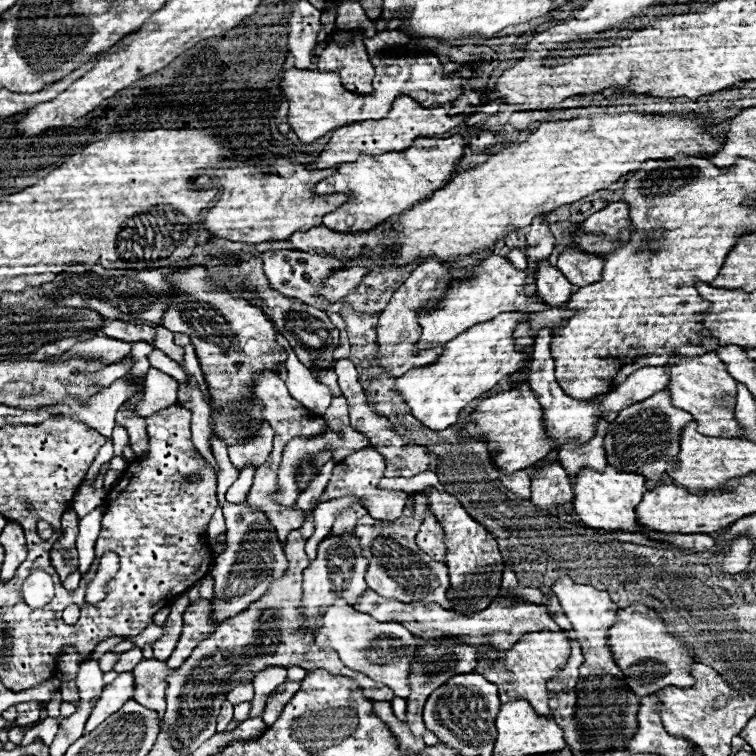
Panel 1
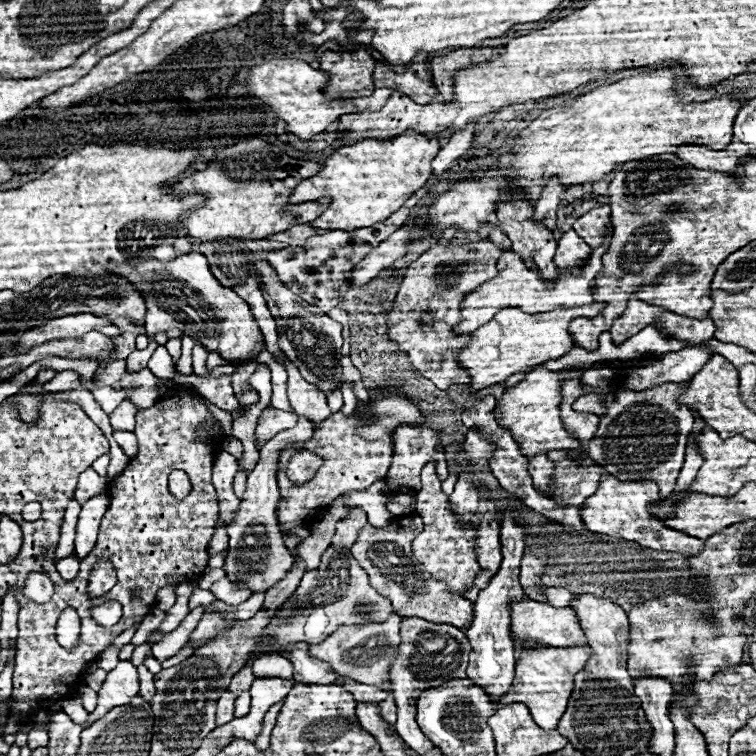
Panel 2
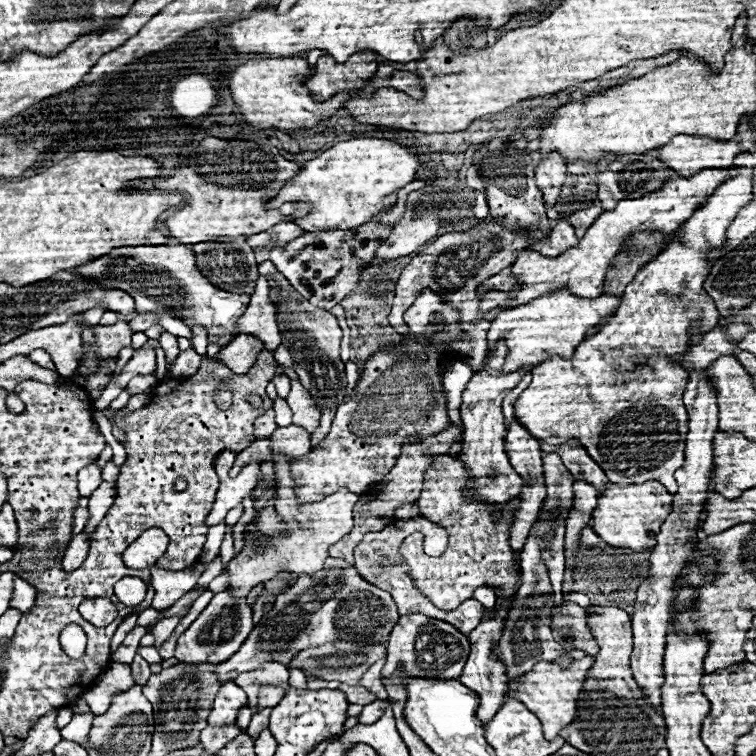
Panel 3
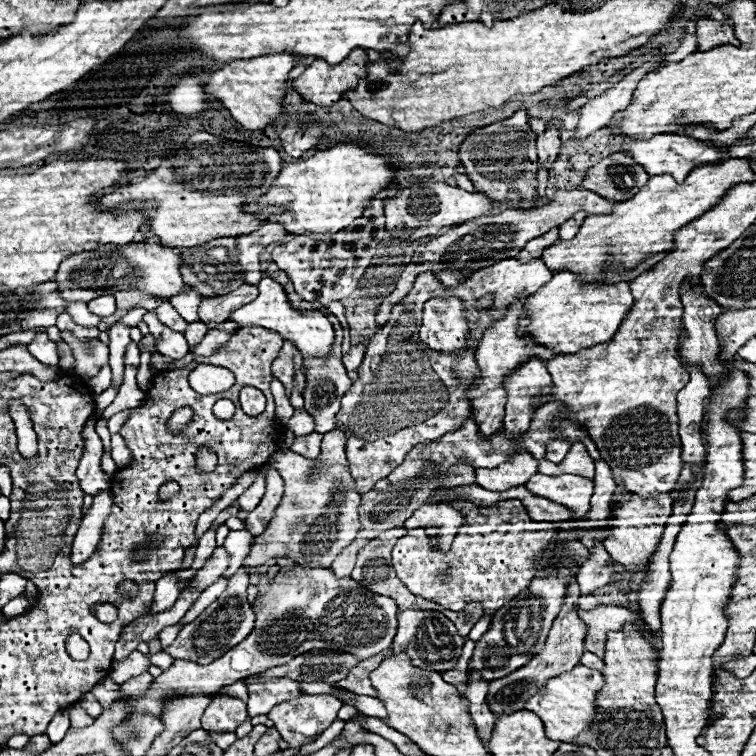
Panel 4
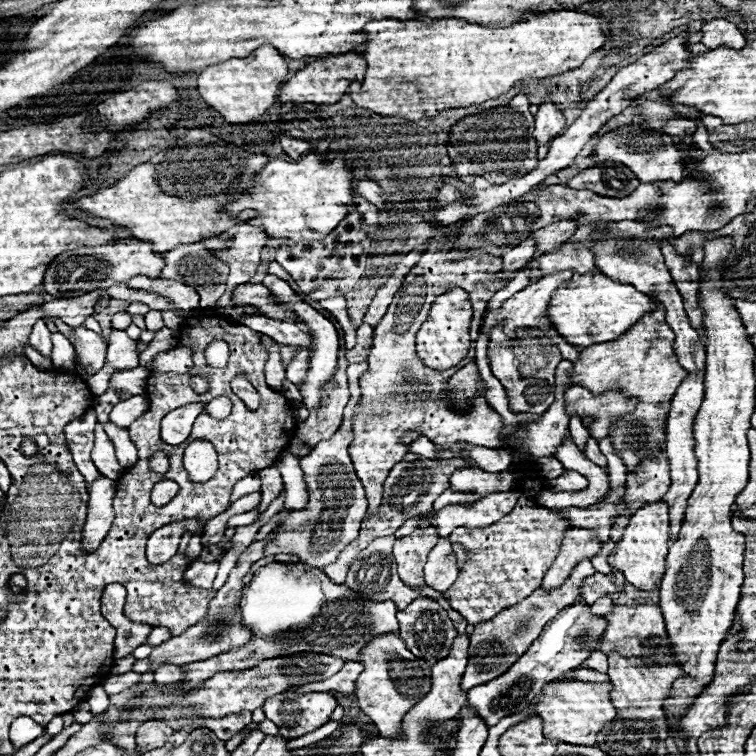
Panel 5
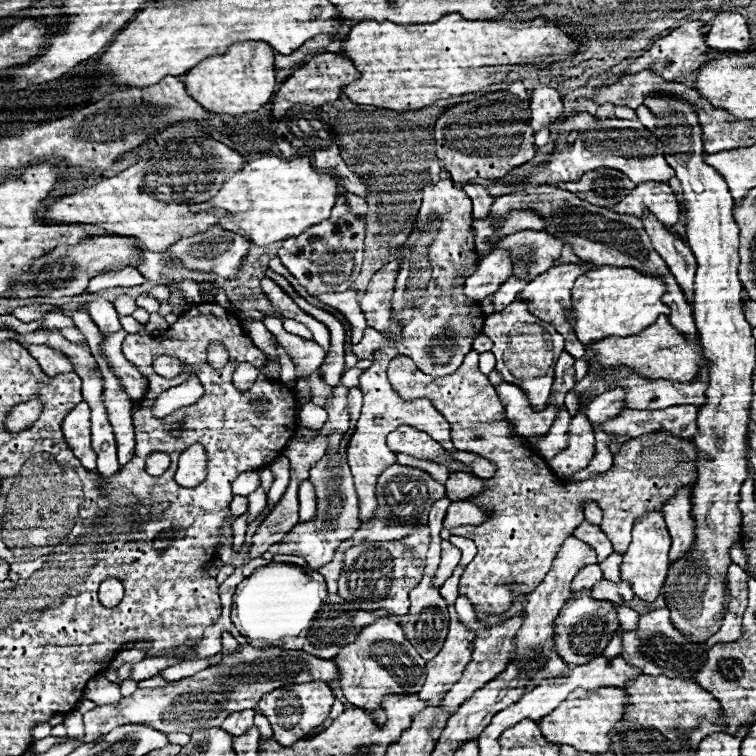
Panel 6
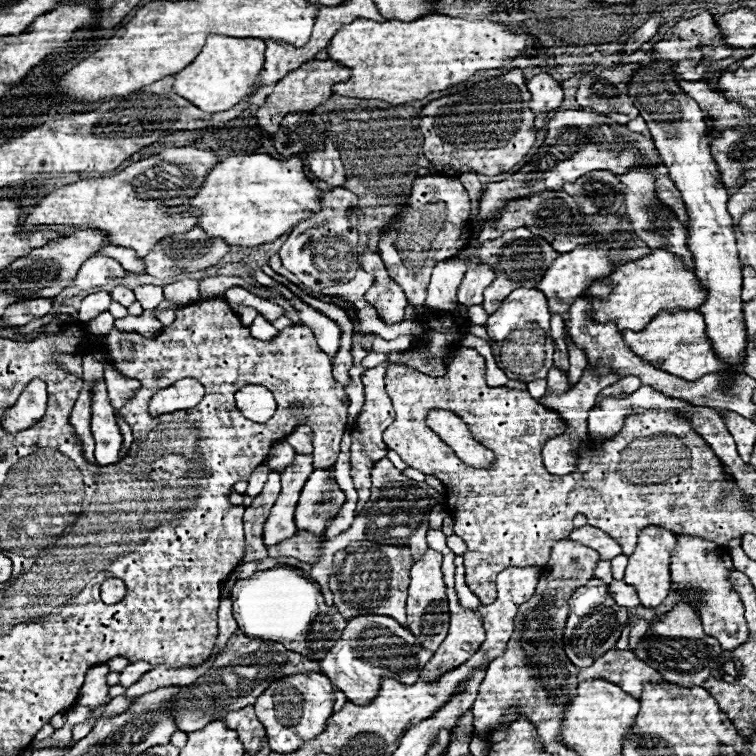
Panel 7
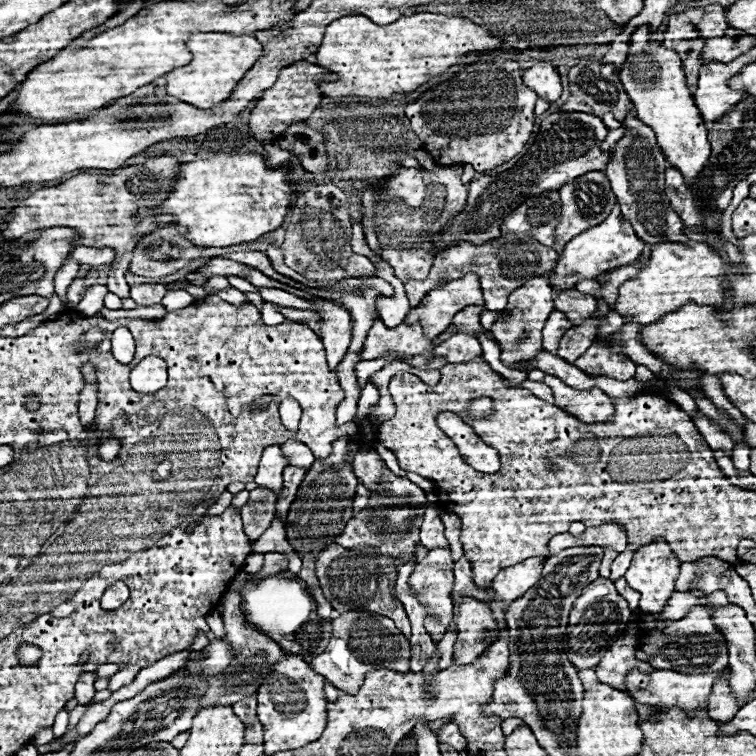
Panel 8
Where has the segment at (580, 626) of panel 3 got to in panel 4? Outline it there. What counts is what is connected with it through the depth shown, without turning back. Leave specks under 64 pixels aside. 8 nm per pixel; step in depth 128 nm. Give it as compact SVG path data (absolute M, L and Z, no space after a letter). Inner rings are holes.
M600 604L594 610L580 610L580 618L588 624L588 652L594 652L598 658L604 656L606 650L606 634L610 630L624 630L626 624L632 624L642 636L650 638L650 630L644 624L640 612L628 610L624 606L604 606Z

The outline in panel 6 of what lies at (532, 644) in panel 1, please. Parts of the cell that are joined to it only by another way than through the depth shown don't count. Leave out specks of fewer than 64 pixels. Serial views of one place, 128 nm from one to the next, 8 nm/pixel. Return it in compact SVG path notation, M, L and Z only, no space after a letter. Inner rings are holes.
M604 686L604 688L594 688L594 690L574 690L568 694L568 698L554 708L548 716L540 720L540 730L544 738L552 744L566 744L574 746L580 752L588 754L604 754L610 750L612 740L612 728L622 720L626 712L626 700L628 694L622 688L614 686Z

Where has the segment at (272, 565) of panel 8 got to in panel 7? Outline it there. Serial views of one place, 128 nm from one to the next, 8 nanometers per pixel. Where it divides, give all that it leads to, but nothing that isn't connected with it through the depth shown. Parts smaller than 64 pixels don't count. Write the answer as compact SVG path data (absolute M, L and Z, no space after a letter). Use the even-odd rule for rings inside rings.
M298 532L296 536L268 548L268 556L270 558L278 558L278 556L292 556L296 560L302 562L316 562L316 558L322 552L322 540L316 540L314 536L308 536L308 532Z

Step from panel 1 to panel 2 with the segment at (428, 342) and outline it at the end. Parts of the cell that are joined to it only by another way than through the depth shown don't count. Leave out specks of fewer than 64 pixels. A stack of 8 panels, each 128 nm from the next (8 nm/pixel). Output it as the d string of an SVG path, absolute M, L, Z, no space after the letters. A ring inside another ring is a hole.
M606 230L604 234L604 242L598 248L592 248L592 254L588 258L588 262L584 266L580 266L580 272L570 272L570 270L560 270L558 278L548 282L542 280L540 274L534 268L528 268L526 262L512 250L504 252L504 256L500 256L500 274L496 276L496 280L488 280L488 284L482 284L480 290L470 292L470 296L464 298L462 302L462 320L454 326L456 332L474 332L478 330L482 324L486 324L488 320L492 320L492 316L496 314L496 310L500 308L522 308L528 314L534 312L548 312L548 308L554 306L580 306L580 304L592 304L594 302L594 278L596 274L602 270L602 262L600 256L608 250L610 246L610 238L612 238L612 230Z

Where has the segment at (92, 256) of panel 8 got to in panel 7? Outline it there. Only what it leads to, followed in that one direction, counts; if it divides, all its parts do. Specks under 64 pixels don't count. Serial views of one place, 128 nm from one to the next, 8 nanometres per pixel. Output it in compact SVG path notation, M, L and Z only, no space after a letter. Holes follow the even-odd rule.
M104 246L96 252L96 256L106 256L106 258L114 258L116 262L120 262L128 272L136 272L136 274L144 274L144 264L140 258L136 258L132 248L122 248L122 246Z

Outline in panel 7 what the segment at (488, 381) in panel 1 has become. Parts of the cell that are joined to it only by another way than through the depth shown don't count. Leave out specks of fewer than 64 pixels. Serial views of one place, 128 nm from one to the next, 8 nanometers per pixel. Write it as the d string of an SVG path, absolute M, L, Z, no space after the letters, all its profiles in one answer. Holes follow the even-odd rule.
M654 250L652 254L636 262L616 266L612 276L608 276L608 280L614 282L610 298L606 302L594 298L588 300L592 300L594 320L616 320L620 330L644 330L644 326L660 310L676 310L676 308L698 310L698 306L708 298L708 290L702 288L694 270L686 268L680 256L666 250Z

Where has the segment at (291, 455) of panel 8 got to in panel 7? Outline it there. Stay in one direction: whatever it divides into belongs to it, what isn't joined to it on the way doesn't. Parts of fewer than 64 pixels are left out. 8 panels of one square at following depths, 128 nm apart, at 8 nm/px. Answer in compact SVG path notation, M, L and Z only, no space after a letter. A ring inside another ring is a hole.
M298 426L292 434L288 434L286 442L298 452L298 454L312 454L312 438L308 426Z

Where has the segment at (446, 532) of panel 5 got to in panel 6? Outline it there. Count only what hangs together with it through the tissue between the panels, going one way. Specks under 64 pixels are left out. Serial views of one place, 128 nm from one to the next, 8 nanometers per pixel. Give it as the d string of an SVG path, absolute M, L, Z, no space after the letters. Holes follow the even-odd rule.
M460 500L460 502L452 502L446 518L444 518L444 528L454 528L454 526L466 526L466 524L480 524L484 522L482 518L486 516L486 512L482 508L476 508L476 504Z

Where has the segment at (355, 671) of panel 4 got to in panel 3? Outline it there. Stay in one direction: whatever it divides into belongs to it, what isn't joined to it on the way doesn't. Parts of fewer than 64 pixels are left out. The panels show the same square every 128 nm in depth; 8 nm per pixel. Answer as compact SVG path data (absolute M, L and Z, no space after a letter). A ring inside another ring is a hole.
M380 658L378 662L374 662L374 664L364 672L364 676L360 678L360 682L358 682L356 686L364 686L368 692L376 694L378 700L388 700L386 688L384 688L384 684L382 684L382 676L380 676L382 666L384 666L384 658Z

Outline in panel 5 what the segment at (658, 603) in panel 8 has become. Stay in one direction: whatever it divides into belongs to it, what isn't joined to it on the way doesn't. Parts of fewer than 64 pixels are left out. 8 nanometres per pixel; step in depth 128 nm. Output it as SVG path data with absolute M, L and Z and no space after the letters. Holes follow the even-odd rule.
M648 504L640 508L630 518L630 524L620 540L616 544L616 552L610 556L610 566L626 576L626 580L636 586L638 590L652 592L658 588L664 572L666 572L666 554L668 554L668 542L670 542L670 532L668 532L668 506L662 504Z

